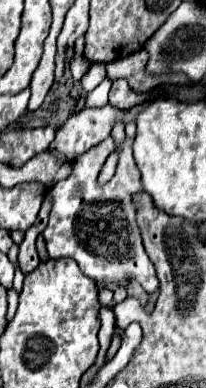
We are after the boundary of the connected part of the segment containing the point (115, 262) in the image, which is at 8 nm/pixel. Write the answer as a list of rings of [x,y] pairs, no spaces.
[[[104,139],[100,145],[76,157],[72,173],[50,187],[54,205],[50,211],[48,227],[44,229],[48,255],[52,259],[72,257],[78,263],[80,271],[92,277],[96,283],[118,283],[126,279],[136,279],[146,289],[146,293],[154,293],[158,289],[158,277],[142,247],[140,229],[136,225],[136,209],[132,205],[132,193],[142,191],[142,183],[140,171],[132,157],[130,139],[126,139],[122,147],[114,177],[102,187],[96,185],[100,167],[114,149],[114,139]]]

